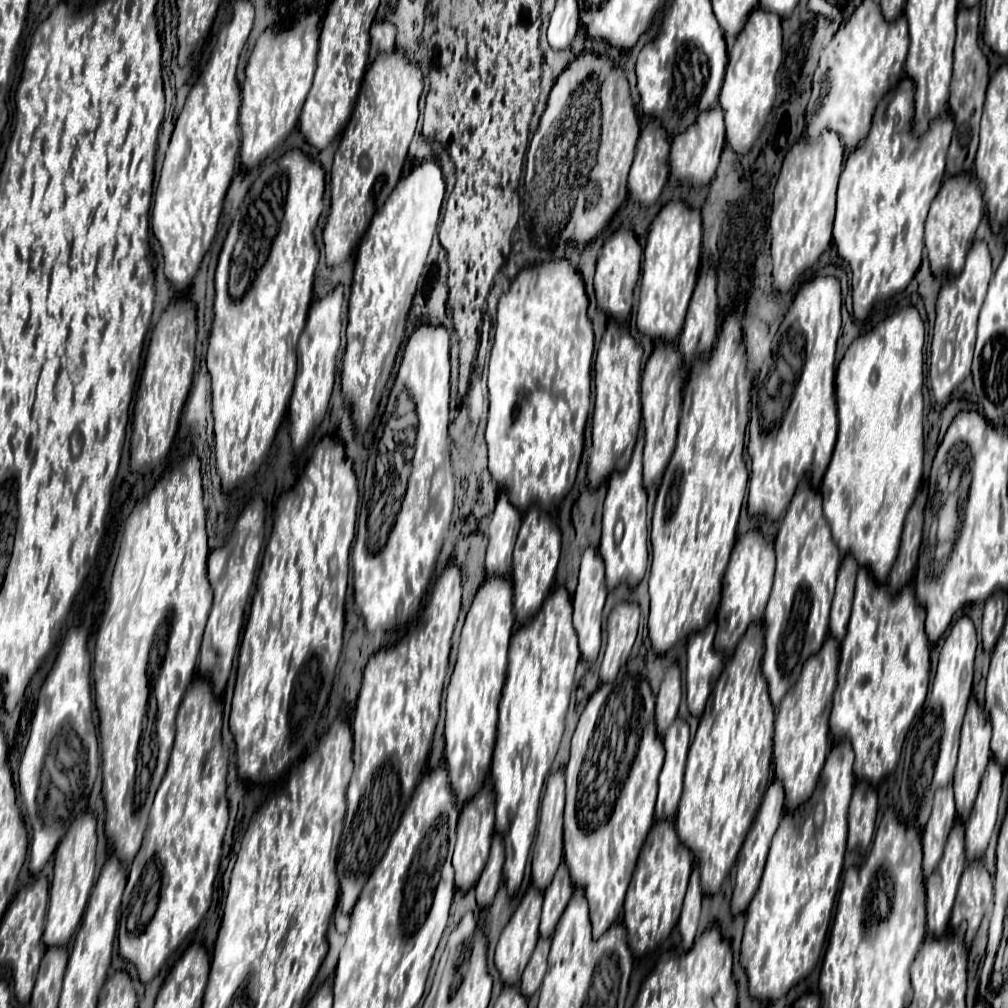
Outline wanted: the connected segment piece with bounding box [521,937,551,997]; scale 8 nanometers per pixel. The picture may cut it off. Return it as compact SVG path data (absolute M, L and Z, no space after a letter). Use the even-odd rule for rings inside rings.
M539 937L535 951L533 951L523 975L521 975L521 993L525 997L533 995L539 989L539 983L543 981L543 975L545 975L545 969L547 969L549 945L551 945L549 937Z

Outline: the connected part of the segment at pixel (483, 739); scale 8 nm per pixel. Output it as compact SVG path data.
M487 577L473 597L461 631L457 663L447 687L445 717L445 763L459 805L469 801L483 785L491 767L497 731L497 705L505 685L507 649L513 635L513 583L505 577Z

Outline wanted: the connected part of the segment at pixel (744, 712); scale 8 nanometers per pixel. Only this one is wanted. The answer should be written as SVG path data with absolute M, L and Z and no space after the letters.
M751 623L741 637L733 657L727 661L727 681L719 703L703 717L687 755L683 795L677 809L677 835L697 855L701 887L705 893L719 891L727 877L749 825L759 809L761 797L771 781L773 751L773 707L767 681L761 673L763 625Z

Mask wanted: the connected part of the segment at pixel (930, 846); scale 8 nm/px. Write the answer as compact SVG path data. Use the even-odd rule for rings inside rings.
M953 785L937 789L933 797L933 811L923 831L923 873L925 877L937 867L947 835L955 823L955 801L953 801Z

